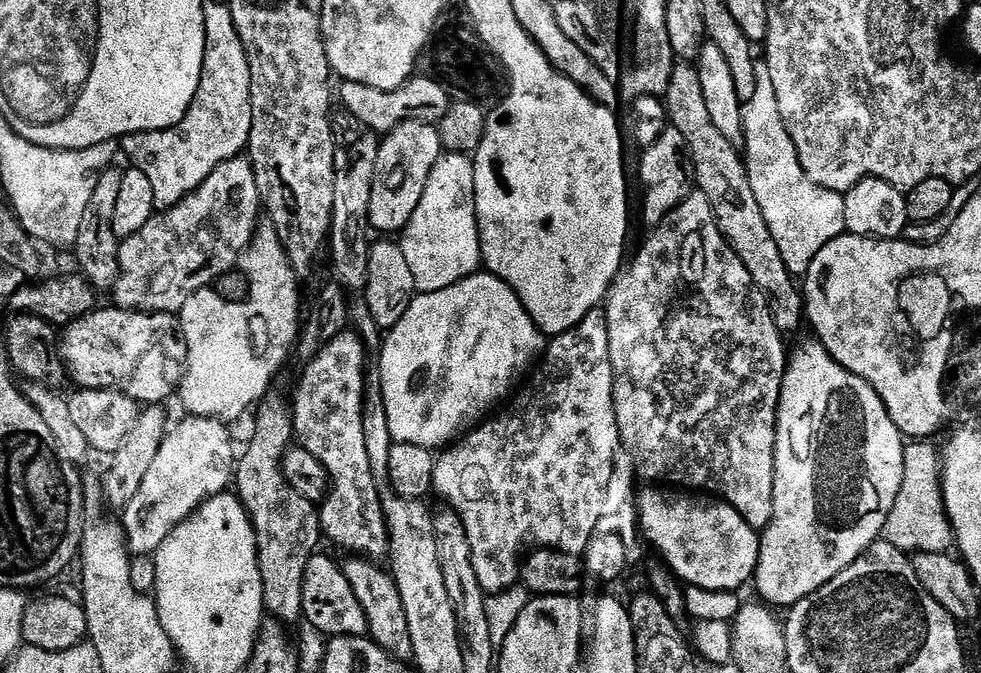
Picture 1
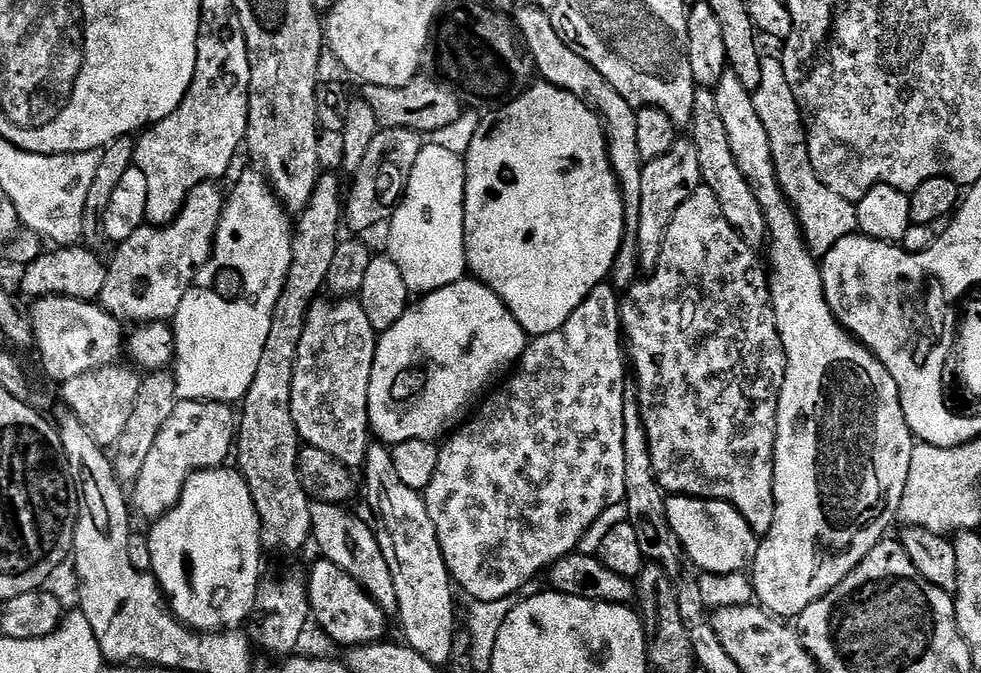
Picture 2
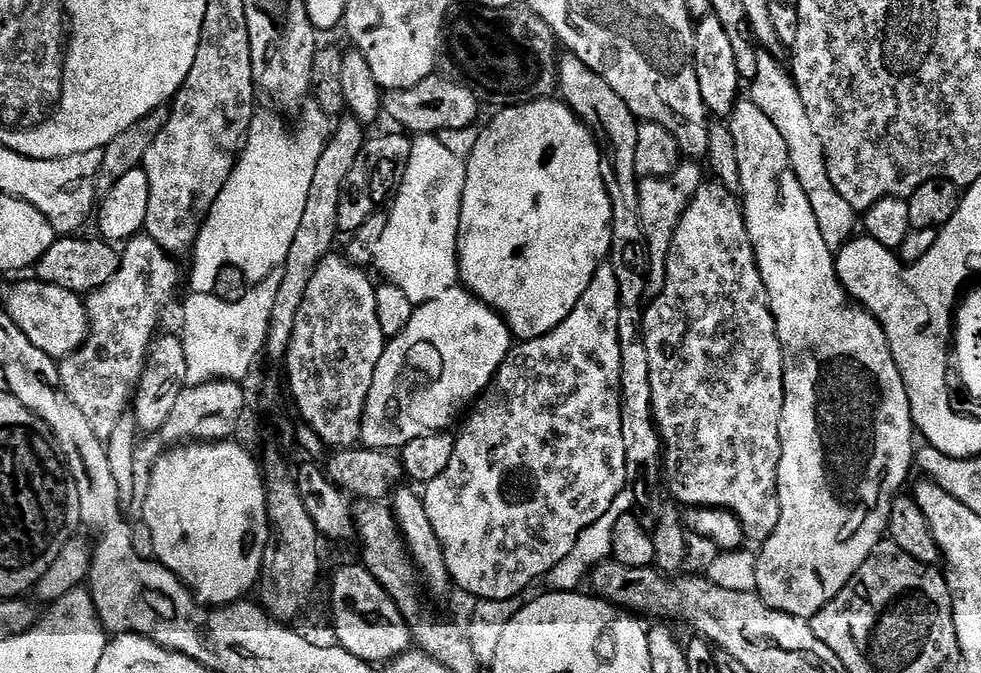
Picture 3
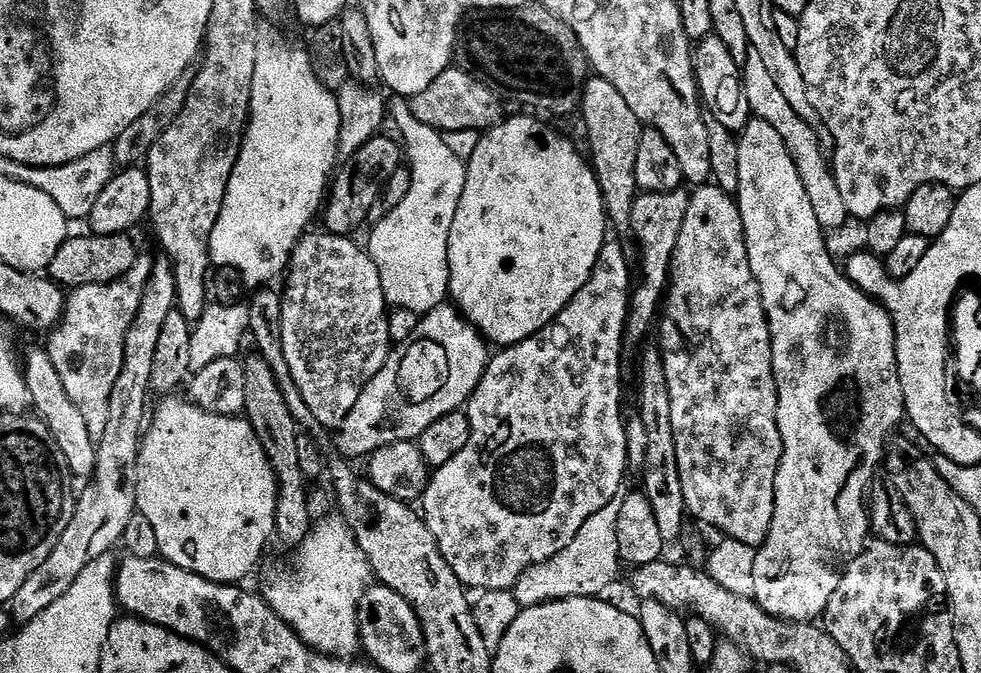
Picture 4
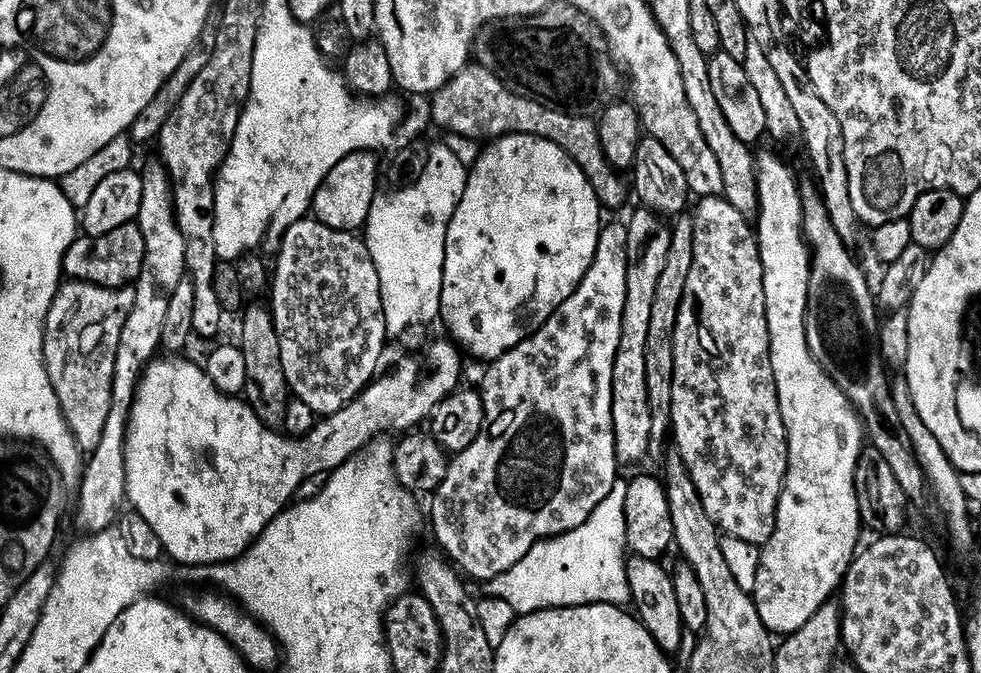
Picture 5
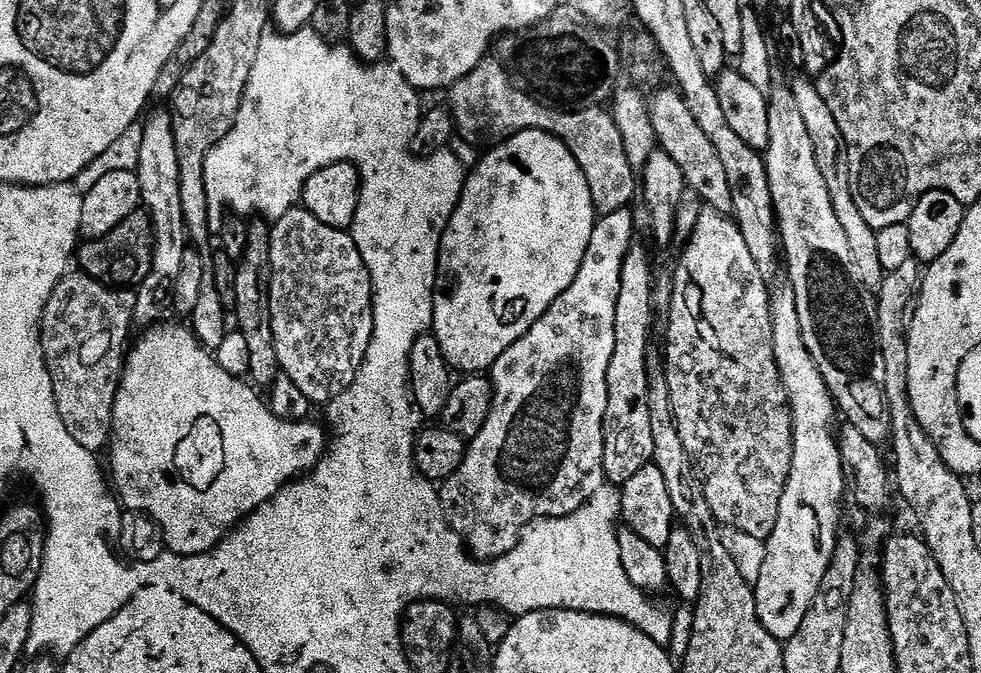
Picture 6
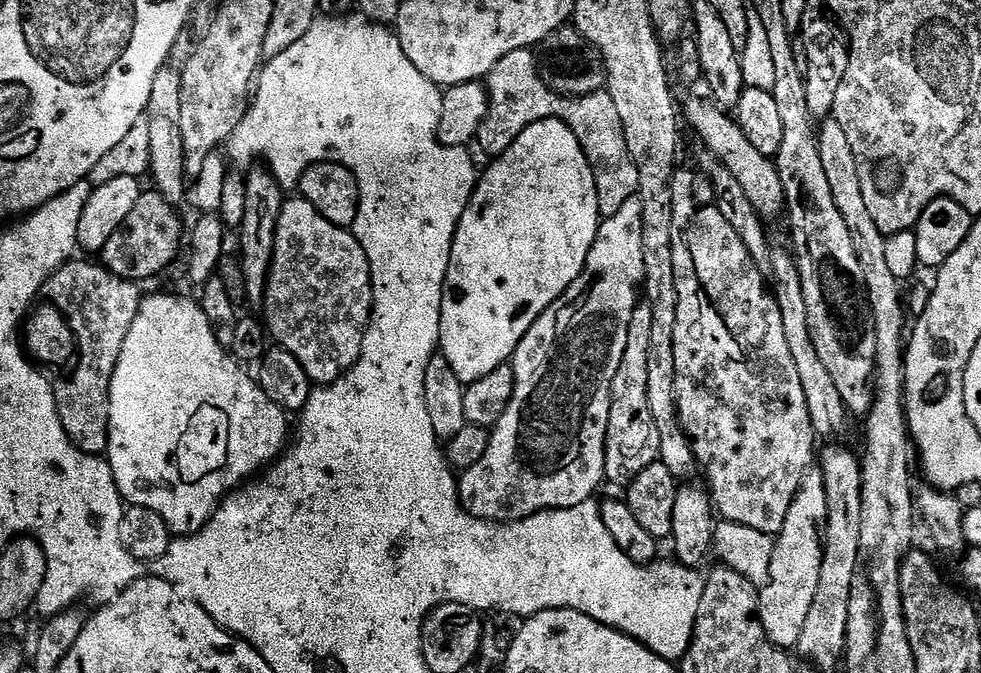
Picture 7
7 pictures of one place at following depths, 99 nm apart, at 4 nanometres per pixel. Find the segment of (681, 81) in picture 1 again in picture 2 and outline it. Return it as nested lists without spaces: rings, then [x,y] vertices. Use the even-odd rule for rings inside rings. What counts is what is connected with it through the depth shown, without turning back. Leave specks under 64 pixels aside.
[[[697,91],[690,125],[690,139],[694,142],[694,146],[698,146],[703,187],[714,190],[718,202],[722,205],[722,214],[726,214],[726,222],[730,222],[730,226],[738,230],[740,237],[750,247],[759,249],[768,240],[768,223],[758,198],[754,198],[754,190],[750,190],[750,182],[746,182],[742,170],[738,170],[734,150],[730,150],[730,138],[726,138],[726,126],[722,126],[722,114],[718,114],[715,91]]]

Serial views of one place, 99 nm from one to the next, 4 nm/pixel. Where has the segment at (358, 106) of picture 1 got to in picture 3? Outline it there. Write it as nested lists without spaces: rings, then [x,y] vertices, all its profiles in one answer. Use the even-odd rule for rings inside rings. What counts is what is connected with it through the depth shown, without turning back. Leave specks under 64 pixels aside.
[[[447,75],[427,76],[418,86],[388,90],[382,96],[382,112],[389,116],[405,133],[431,132],[437,134],[446,130],[461,130],[477,123],[476,115],[482,109],[481,101],[468,88],[467,84]]]

